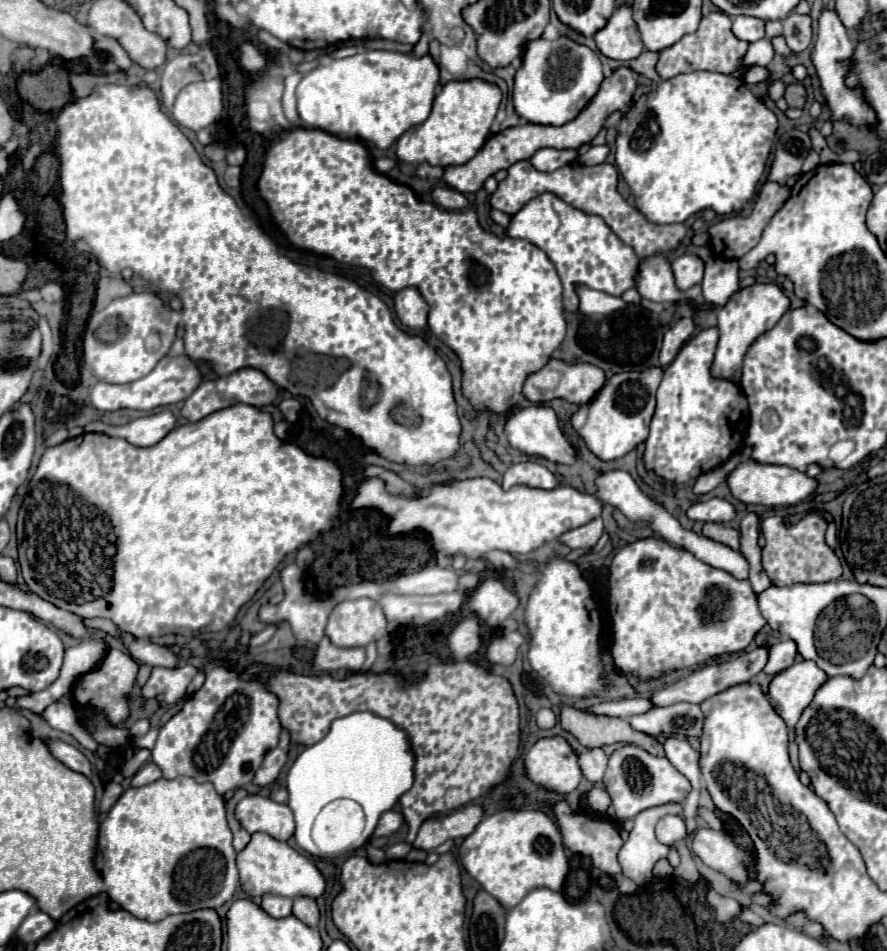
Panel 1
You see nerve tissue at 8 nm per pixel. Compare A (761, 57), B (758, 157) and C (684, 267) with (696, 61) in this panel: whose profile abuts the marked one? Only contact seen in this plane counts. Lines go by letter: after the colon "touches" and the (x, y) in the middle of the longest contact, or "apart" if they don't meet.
A: touches (741, 60)
B: touches (696, 70)
C: apart

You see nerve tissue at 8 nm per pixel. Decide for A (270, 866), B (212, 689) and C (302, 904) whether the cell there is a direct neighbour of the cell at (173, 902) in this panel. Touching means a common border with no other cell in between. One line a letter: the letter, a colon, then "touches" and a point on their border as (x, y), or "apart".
A: touches (237, 871)
B: touches (197, 781)
C: apart

